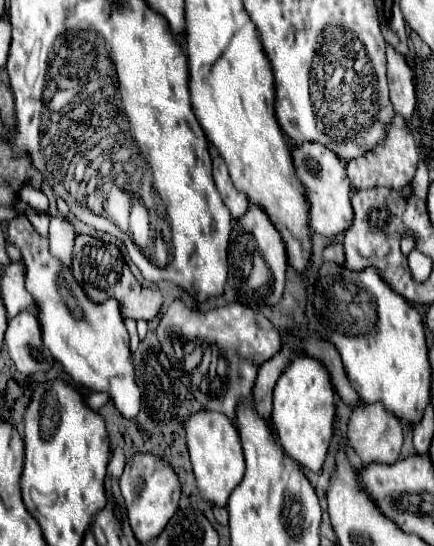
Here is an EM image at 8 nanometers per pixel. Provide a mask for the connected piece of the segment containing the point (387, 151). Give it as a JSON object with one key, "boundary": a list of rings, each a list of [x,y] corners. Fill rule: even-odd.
{"boundary":[[[395,115],[393,121],[385,127],[385,139],[369,153],[351,159],[347,163],[347,175],[351,179],[353,189],[377,189],[377,187],[387,187],[387,189],[403,189],[411,185],[415,171],[417,171],[417,147],[413,141],[411,131],[407,129],[405,121],[401,115]]]}

